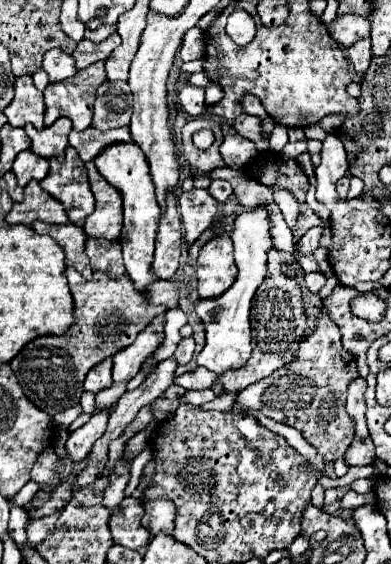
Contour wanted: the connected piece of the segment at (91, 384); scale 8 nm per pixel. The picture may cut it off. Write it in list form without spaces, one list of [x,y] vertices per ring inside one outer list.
[[[107,358],[107,362],[101,362],[99,366],[91,368],[87,378],[85,378],[85,390],[97,394],[105,388],[109,388],[113,384],[113,378],[111,378],[111,368],[113,368],[113,362],[111,358]]]

